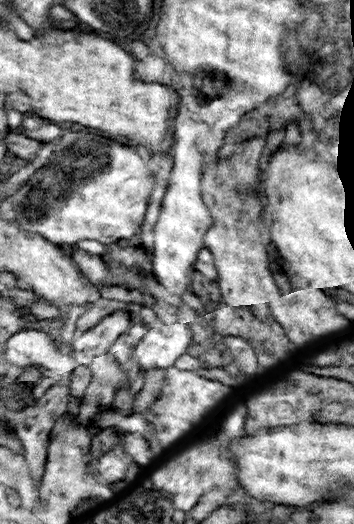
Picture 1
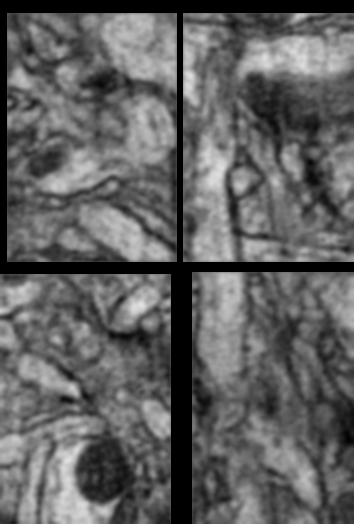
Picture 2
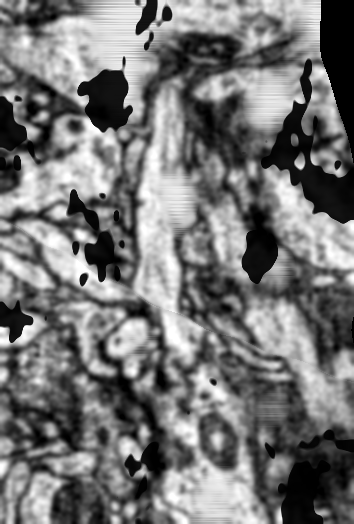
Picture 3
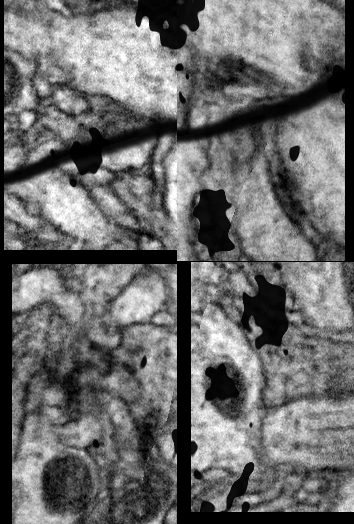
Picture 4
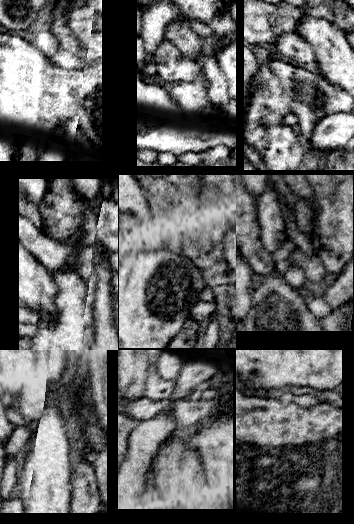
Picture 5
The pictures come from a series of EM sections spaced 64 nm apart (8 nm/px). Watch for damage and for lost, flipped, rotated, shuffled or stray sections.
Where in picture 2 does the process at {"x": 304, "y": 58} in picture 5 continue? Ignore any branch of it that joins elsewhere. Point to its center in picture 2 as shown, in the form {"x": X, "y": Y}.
{"x": 73, "y": 239}

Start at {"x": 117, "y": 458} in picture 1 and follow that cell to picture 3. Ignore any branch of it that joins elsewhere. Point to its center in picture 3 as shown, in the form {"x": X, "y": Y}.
{"x": 82, "y": 462}

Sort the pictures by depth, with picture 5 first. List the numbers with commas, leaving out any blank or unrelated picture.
5, 2, 3, 4, 1

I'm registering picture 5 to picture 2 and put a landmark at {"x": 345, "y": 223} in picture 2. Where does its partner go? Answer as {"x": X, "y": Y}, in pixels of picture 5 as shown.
{"x": 190, "y": 371}

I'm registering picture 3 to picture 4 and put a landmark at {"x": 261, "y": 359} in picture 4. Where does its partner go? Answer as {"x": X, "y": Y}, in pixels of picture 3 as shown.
{"x": 248, "y": 406}

